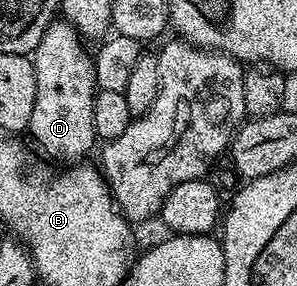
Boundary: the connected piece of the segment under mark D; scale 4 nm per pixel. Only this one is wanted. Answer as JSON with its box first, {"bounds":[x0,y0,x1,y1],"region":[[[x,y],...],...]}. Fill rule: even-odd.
{"bounds":[27,21,97,160],"region":[[[52,21],[33,52],[37,97],[27,131],[51,159],[82,160],[86,156],[83,154],[97,143],[93,129],[95,61],[92,52],[83,46],[84,40],[71,23]]]}

